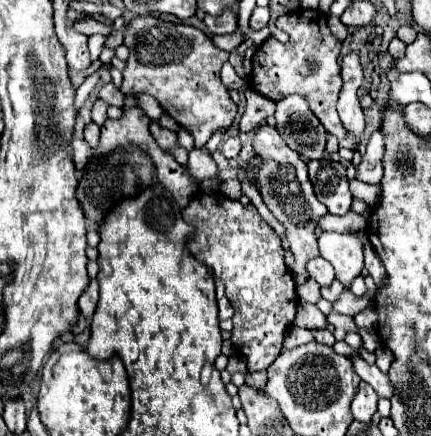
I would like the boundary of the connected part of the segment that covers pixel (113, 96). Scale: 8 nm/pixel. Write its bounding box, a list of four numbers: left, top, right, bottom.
[98,83,126,107]

